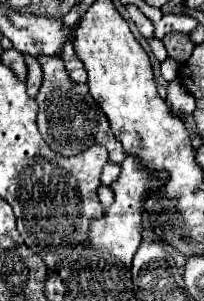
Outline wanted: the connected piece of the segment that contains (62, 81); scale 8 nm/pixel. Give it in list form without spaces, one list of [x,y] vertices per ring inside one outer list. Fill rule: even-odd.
[[[42,56],[38,58],[44,70],[44,82],[36,96],[36,102],[40,106],[38,110],[38,128],[42,132],[42,138],[48,142],[48,146],[54,152],[60,152],[62,156],[76,156],[78,152],[84,152],[92,144],[102,144],[108,148],[110,162],[122,164],[126,158],[126,152],[122,144],[116,140],[116,136],[110,130],[110,124],[100,110],[100,106],[94,102],[94,98],[88,92],[86,84],[72,84],[68,80],[68,72],[64,72],[64,64],[60,64],[58,56]]]

